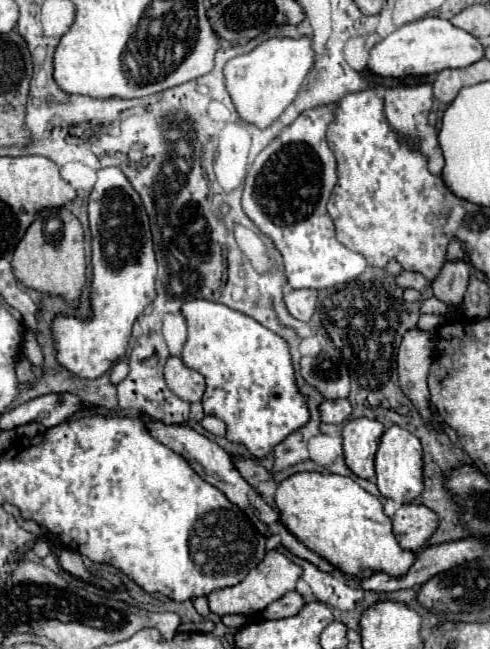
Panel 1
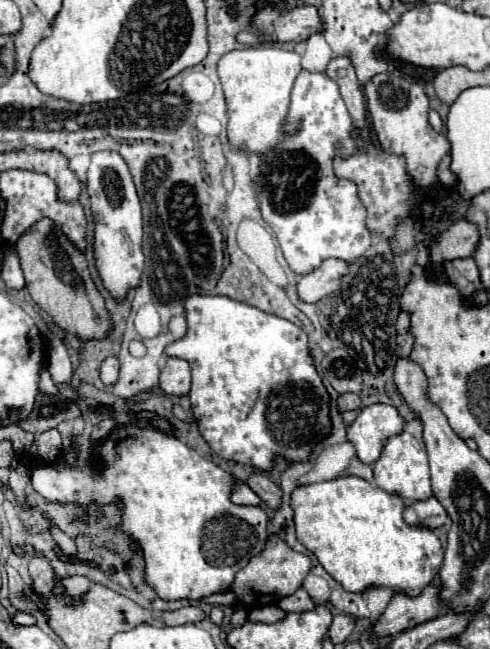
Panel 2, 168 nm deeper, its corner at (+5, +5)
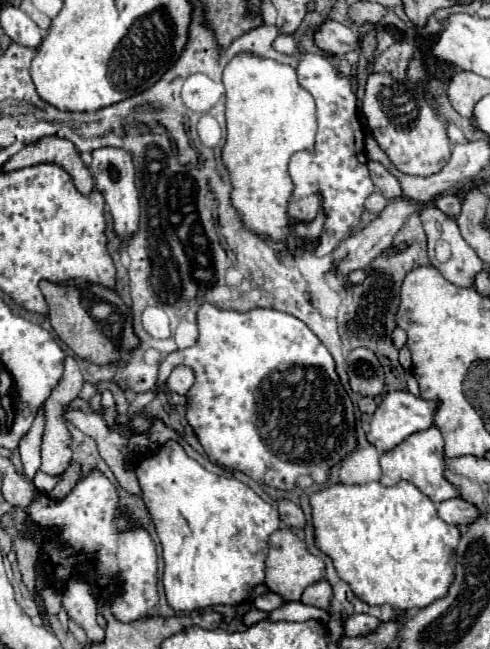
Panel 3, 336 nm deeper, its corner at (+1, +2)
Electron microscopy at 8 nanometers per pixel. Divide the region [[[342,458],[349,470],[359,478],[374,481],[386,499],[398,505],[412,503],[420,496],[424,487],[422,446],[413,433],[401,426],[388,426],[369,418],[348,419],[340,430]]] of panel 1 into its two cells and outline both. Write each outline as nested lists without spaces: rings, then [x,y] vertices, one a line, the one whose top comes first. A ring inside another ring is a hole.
[[[369,418],[348,419],[340,430],[342,458],[349,470],[359,478],[376,479],[374,458],[384,430],[386,426],[381,421]]]
[[[388,426],[384,430],[377,453],[374,458],[376,470],[375,484],[386,499],[394,500],[398,505],[412,503],[420,496],[424,487],[422,446],[413,433],[401,428],[401,426]]]

